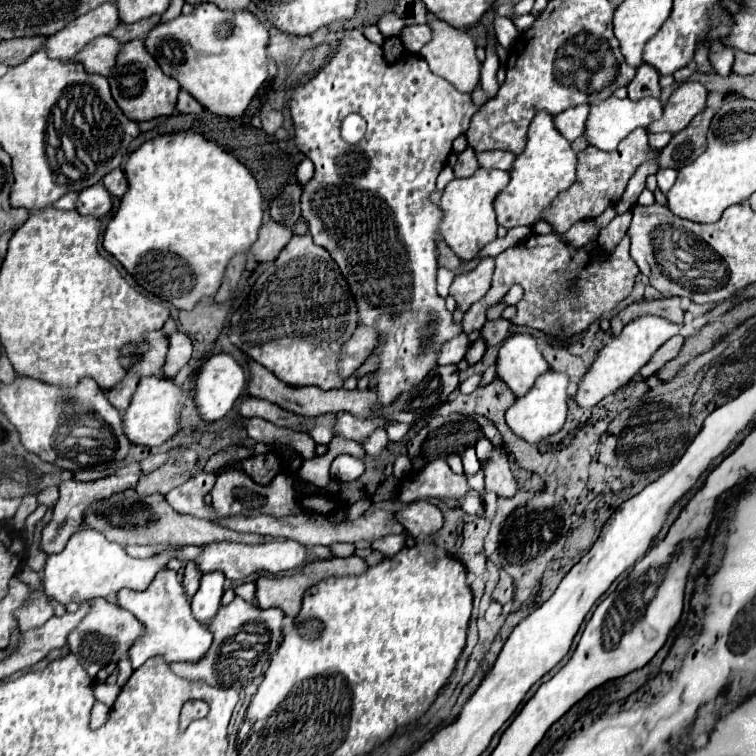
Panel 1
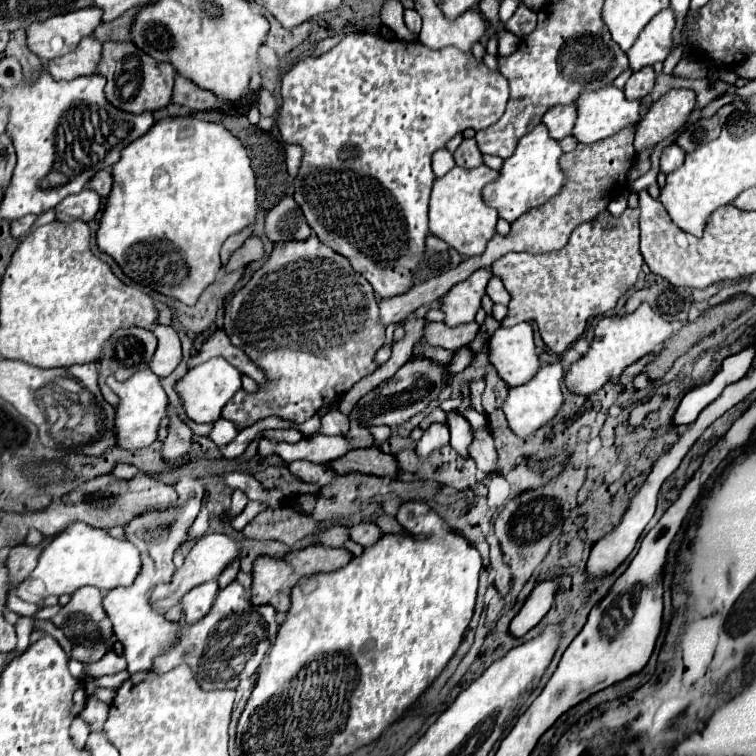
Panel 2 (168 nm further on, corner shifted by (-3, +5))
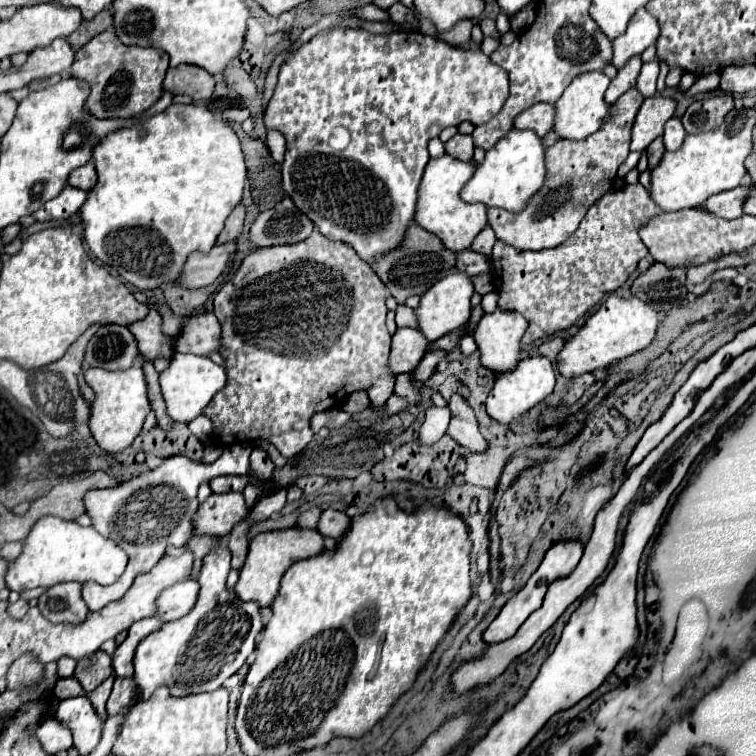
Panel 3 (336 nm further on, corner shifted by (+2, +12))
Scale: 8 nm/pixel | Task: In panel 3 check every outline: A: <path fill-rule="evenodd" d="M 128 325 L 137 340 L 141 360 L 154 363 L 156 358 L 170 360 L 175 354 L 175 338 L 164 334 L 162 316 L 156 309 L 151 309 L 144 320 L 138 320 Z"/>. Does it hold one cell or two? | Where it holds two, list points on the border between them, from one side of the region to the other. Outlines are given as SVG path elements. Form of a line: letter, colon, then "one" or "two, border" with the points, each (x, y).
A: one

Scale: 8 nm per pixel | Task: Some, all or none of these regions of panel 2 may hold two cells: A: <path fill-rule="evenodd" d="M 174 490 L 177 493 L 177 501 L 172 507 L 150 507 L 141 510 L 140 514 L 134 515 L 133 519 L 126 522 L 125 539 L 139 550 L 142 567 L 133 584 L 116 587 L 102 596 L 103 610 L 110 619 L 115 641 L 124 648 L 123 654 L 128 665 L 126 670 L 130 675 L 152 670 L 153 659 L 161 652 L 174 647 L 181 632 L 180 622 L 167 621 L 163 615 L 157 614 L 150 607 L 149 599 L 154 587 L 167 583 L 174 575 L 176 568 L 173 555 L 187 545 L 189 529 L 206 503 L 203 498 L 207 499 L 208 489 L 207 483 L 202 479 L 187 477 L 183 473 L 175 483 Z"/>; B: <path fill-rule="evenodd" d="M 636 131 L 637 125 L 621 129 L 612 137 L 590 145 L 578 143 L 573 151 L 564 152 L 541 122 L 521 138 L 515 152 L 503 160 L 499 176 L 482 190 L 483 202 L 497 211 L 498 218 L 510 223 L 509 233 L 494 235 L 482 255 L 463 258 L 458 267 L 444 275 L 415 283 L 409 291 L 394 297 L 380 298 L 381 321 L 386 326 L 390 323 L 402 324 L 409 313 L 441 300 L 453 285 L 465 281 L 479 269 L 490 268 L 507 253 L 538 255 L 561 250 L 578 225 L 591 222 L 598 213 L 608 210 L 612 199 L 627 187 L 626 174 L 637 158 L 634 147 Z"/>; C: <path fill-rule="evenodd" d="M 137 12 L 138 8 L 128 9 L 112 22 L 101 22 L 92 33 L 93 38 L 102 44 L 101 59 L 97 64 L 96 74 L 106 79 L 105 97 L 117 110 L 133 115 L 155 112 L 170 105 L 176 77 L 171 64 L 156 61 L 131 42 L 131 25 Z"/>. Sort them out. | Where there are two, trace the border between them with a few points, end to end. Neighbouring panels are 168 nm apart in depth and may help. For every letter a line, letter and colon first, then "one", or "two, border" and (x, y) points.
A: one
B: two, border (564, 152), (559, 158), (564, 174), (561, 188), (547, 202), (510, 223)
C: two, border (129, 40), (105, 40), (101, 43)

